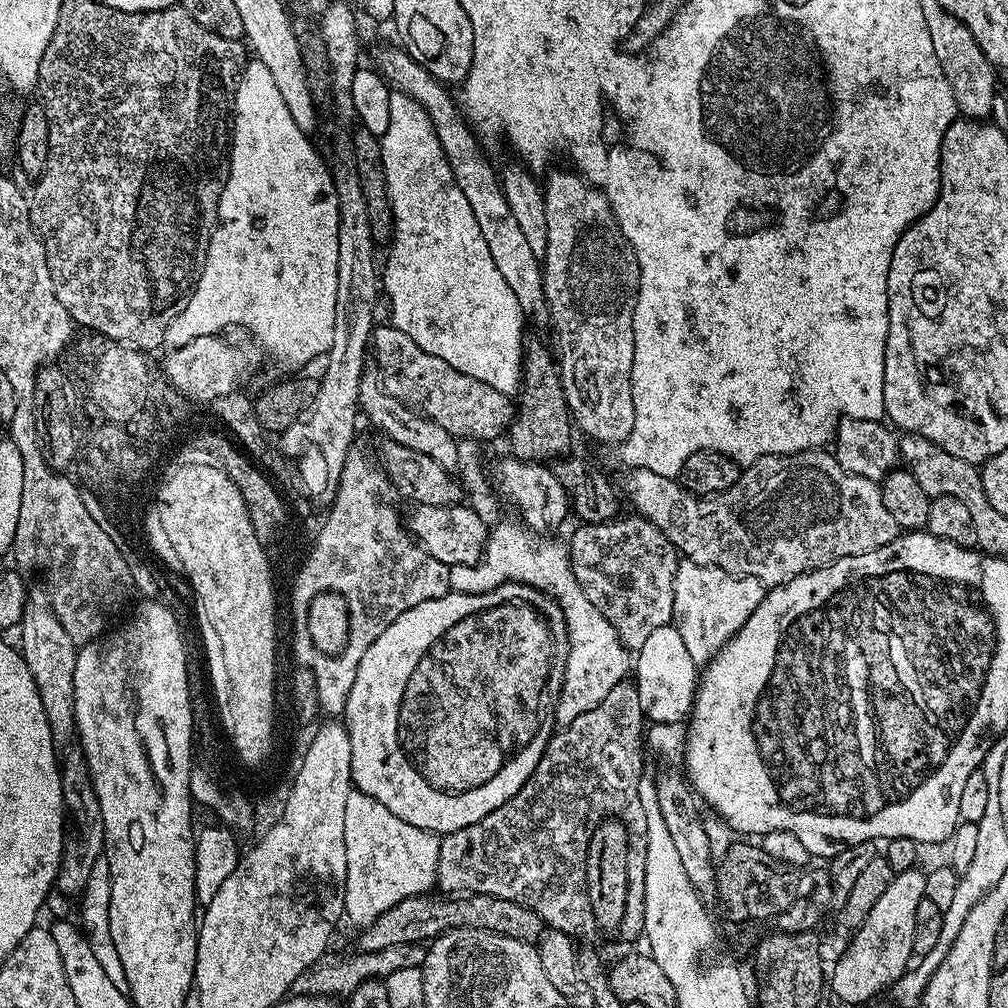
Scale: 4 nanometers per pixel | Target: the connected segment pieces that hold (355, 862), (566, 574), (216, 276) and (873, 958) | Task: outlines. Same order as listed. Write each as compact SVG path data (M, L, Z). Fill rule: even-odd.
M354 790L344 799L344 885L347 892L352 892L356 900L384 900L384 904L364 904L368 912L380 914L380 908L390 910L392 904L403 899L431 893L438 880L437 869L432 866L424 868L424 840L432 840L433 836L430 830L402 822L398 814L390 814L390 810L370 794Z
M504 520L496 525L492 524L479 559L474 564L453 564L449 567L448 582L449 587L460 593L486 593L503 585L505 581L533 582L540 576L552 587L554 593L564 596L564 618L572 621L575 616L584 616L588 620L588 604L590 600L586 598L577 576L573 574L571 565L571 551L567 541L562 542L558 537L548 532L533 529L519 521L510 522Z
M255 58L249 59L247 75L243 76L243 83L240 88L240 97L235 100L235 109L230 116L230 163L228 165L228 181L220 195L218 210L216 211L219 223L212 230L212 237L209 240L204 269L198 278L196 288L192 291L192 297L186 302L188 312L204 312L206 318L204 326L208 324L208 332L228 324L229 321L244 321L251 325L268 341L277 352L297 355L306 362L312 362L315 356L320 356L323 352L328 352L336 344L334 340L334 318L335 318L335 298L339 290L339 204L336 197L336 187L332 181L332 174L329 165L324 164L322 157L316 153L316 148L311 144L309 133L302 131L298 122L294 122L293 115L286 108L286 102L282 102L282 94L278 86L274 86L274 77L270 75L270 70L262 66L262 62Z
M915 866L895 873L890 886L882 890L882 898L870 906L870 914L866 914L860 929L852 933L847 941L848 949L841 954L836 969L830 972L830 988L836 991L838 999L848 1004L862 1004L886 984L895 985L906 972L913 959L914 914L918 910L918 902L925 899L927 884L925 873L919 870Z

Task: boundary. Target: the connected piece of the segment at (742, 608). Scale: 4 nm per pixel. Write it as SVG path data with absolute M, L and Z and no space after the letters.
M687 558L681 559L676 571L676 594L678 597L678 607L684 616L685 632L688 635L685 640L686 648L690 652L690 657L697 666L708 666L725 644L736 635L736 631L743 626L754 614L754 610L764 600L766 589L759 580L749 576L734 577L728 572L719 570L709 570Z

